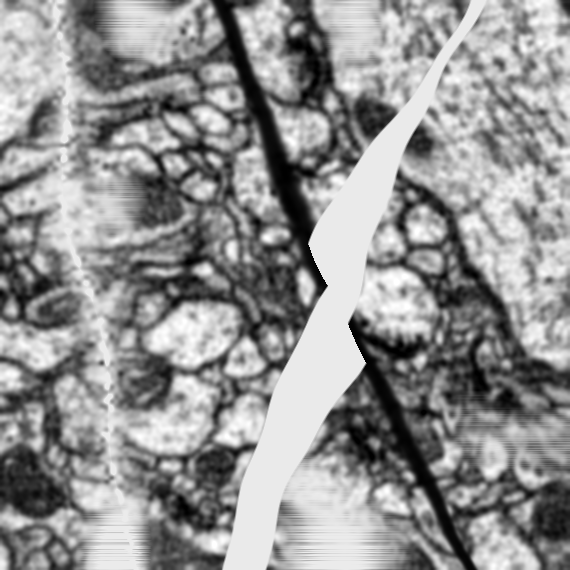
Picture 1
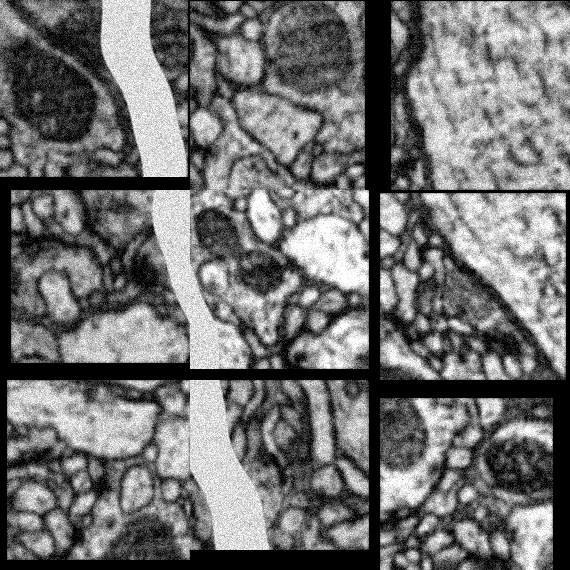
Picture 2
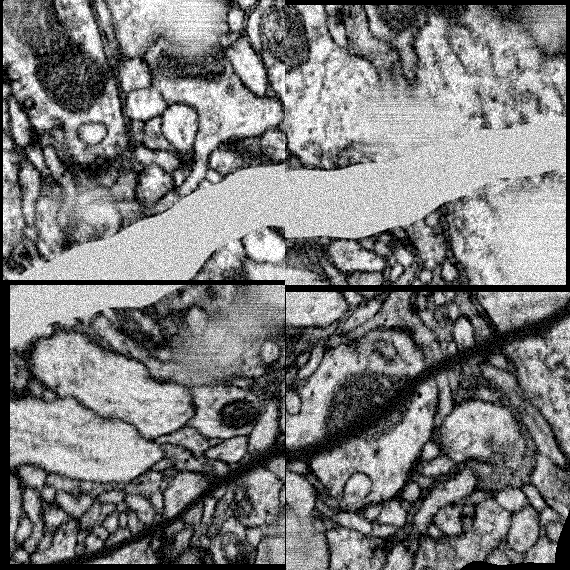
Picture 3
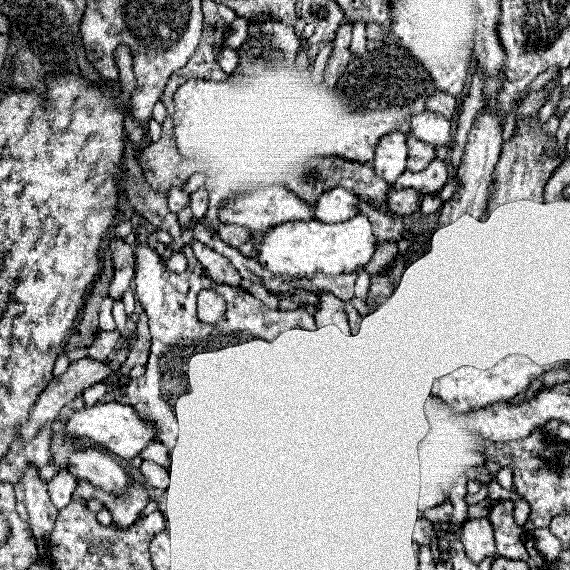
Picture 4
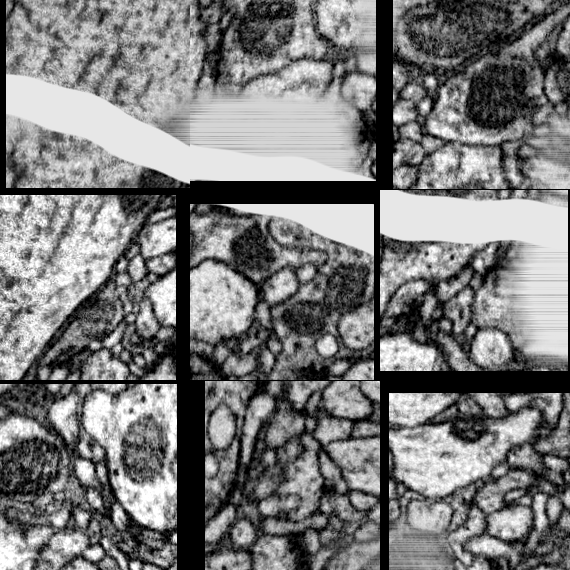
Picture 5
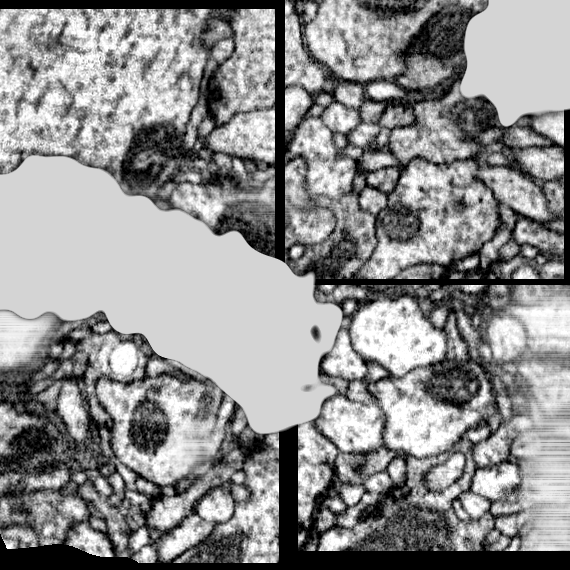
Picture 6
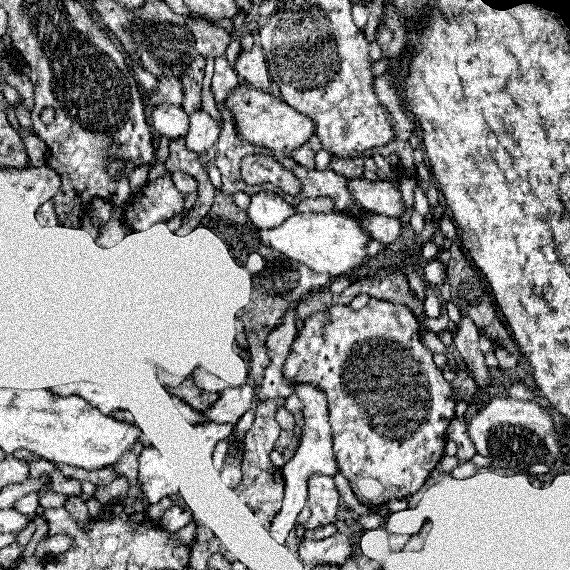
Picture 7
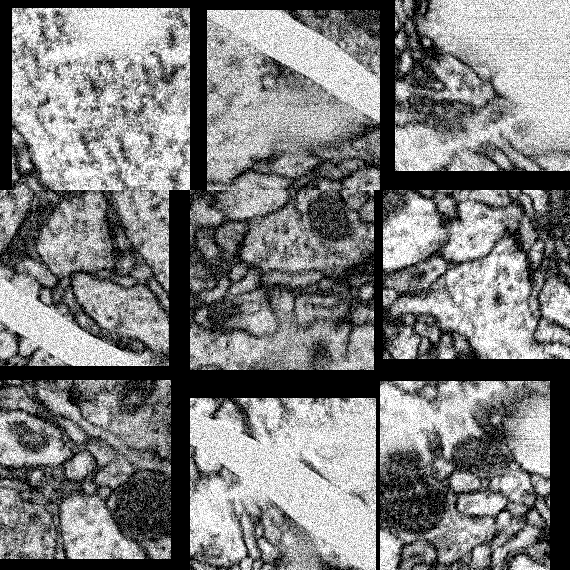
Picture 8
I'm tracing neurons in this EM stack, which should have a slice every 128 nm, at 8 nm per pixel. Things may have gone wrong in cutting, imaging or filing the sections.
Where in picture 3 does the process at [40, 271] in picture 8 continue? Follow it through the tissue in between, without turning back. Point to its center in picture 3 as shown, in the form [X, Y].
[134, 75]

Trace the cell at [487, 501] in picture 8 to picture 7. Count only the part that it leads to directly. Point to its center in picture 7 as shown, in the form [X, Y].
[8, 520]

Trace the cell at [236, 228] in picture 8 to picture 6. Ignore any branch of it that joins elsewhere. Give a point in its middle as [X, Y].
[552, 244]

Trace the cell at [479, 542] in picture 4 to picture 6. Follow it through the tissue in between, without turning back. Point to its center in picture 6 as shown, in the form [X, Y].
[496, 449]

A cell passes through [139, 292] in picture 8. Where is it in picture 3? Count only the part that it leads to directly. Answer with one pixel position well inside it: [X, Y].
[193, 76]

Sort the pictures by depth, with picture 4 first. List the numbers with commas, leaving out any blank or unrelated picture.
4, 3, 7, 2, 5, 6, 1, 8

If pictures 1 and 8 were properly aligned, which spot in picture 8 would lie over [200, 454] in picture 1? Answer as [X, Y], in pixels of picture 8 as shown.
[406, 267]

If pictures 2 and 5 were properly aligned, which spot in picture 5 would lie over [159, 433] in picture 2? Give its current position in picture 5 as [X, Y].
[402, 463]

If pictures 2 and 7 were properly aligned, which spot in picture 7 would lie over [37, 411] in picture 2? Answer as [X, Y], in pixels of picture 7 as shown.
[29, 429]

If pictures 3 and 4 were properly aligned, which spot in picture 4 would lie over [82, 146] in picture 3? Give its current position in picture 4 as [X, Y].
[483, 172]

